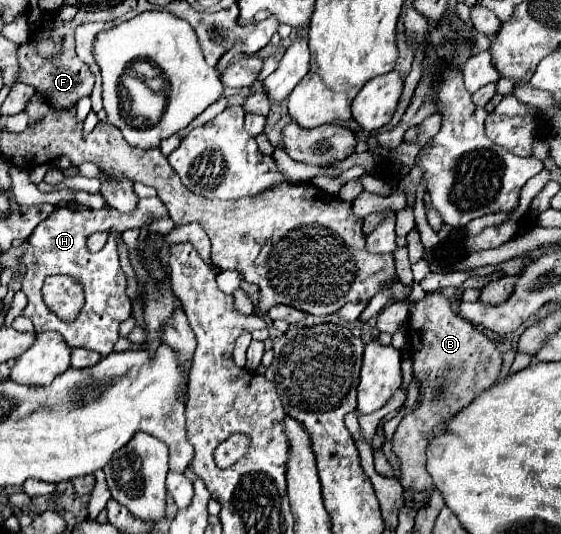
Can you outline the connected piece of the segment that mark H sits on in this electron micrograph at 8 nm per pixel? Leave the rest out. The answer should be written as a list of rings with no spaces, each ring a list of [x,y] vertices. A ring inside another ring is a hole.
[[[154,197],[154,199],[140,199],[138,209],[134,213],[120,213],[112,207],[102,207],[98,211],[96,209],[86,209],[86,211],[56,209],[46,221],[42,221],[26,241],[26,249],[22,255],[22,261],[28,269],[21,288],[28,297],[28,305],[22,315],[34,323],[34,331],[36,333],[56,331],[64,337],[64,341],[70,347],[86,347],[86,349],[98,351],[102,357],[112,353],[112,347],[120,337],[118,327],[122,321],[130,317],[130,309],[132,309],[132,303],[126,295],[126,277],[124,277],[124,271],[120,269],[120,261],[116,253],[116,235],[120,235],[130,227],[144,227],[150,215],[158,219],[166,213],[168,213],[166,205],[158,197]],[[108,229],[114,229],[116,235],[110,235],[108,243],[98,253],[88,251],[86,247],[88,235],[96,231],[108,231]],[[56,273],[76,277],[84,285],[86,303],[80,315],[72,323],[60,321],[54,313],[50,313],[50,309],[42,301],[42,293],[40,293],[42,281],[48,275],[56,275]]]

